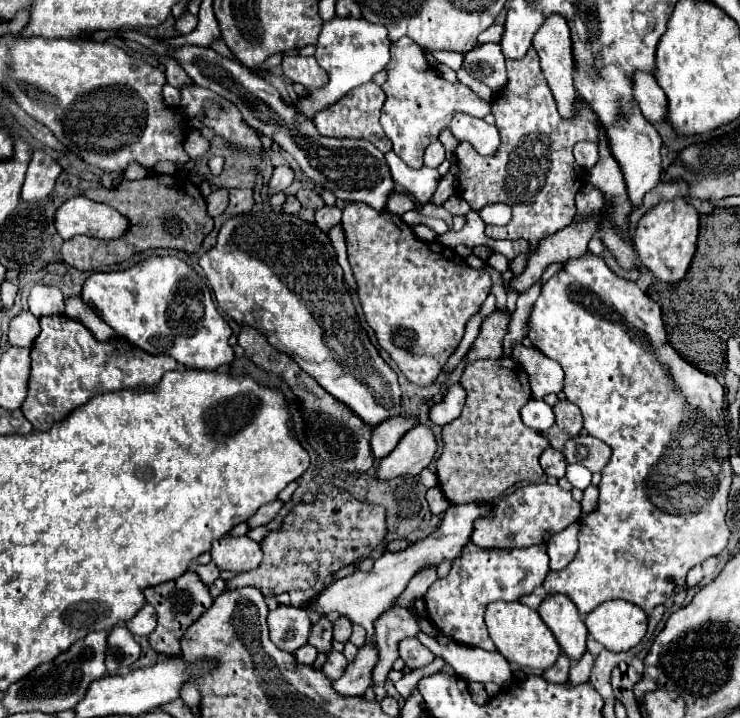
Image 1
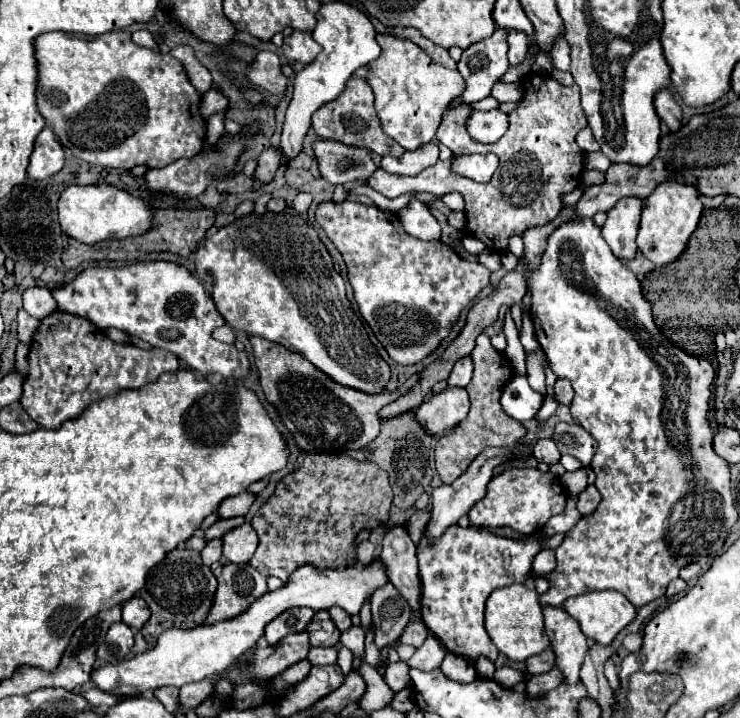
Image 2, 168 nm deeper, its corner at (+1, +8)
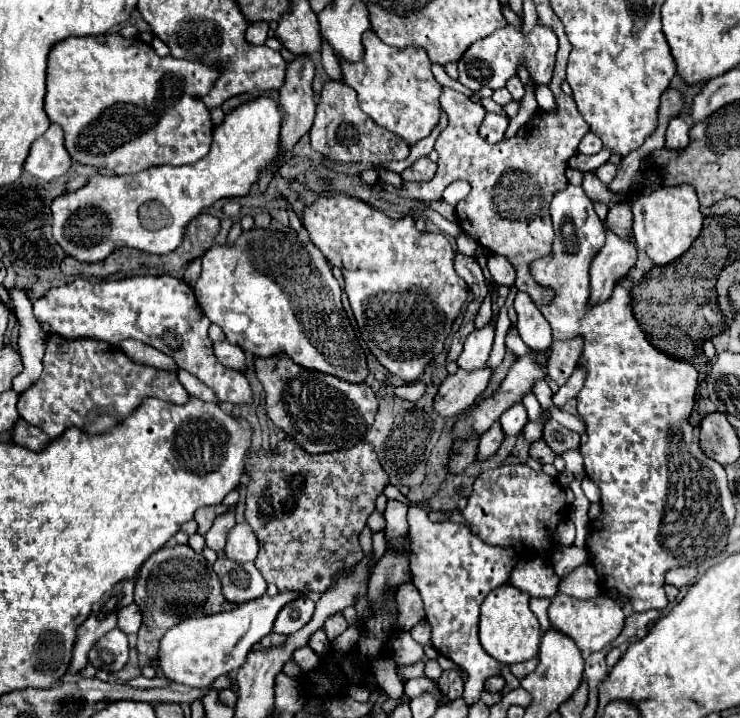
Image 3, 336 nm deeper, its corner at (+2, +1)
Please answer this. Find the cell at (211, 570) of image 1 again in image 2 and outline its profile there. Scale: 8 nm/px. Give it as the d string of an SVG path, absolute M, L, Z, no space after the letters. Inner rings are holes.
M211 539L207 541L205 549L201 551L201 557L203 557L203 565L213 565L221 559L221 539Z

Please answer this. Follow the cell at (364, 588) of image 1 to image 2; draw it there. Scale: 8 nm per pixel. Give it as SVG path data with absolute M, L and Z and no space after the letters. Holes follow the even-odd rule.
M381 557L373 563L365 565L363 569L357 567L343 567L343 569L317 569L313 565L299 567L291 579L277 591L267 591L267 595L259 597L243 615L215 623L215 625L199 625L191 631L165 631L159 635L157 645L133 659L121 661L117 665L105 665L93 673L93 683L105 693L117 695L119 699L137 697L149 689L159 689L165 685L181 687L185 683L203 681L207 677L219 675L227 671L231 665L239 661L249 649L255 647L263 629L269 621L293 607L311 607L313 611L331 609L333 605L345 609L349 615L359 615L363 603L385 583L389 583L387 567L383 565Z

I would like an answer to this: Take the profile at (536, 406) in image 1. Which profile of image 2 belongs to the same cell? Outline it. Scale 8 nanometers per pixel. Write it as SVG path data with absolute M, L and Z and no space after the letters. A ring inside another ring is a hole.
M515 375L515 379L511 379L511 383L507 385L507 391L503 391L501 403L507 415L523 423L535 419L537 411L543 405L543 395L529 387L525 375Z

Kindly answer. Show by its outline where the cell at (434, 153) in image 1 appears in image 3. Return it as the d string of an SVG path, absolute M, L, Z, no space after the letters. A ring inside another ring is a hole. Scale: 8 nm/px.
M424 156L416 160L410 168L406 168L400 176L404 182L428 182L434 178L434 174L436 174L436 164Z

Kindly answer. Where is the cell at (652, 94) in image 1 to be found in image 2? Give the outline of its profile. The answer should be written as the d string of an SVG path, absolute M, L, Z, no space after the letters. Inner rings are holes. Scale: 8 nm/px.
M665 87L661 89L657 95L655 95L655 111L659 115L659 119L671 129L671 131L677 131L681 127L681 109L679 105L675 103L671 91Z

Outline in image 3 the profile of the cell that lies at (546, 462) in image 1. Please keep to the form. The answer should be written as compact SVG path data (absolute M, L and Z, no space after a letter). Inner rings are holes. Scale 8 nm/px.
M538 440L538 442L534 442L532 446L530 446L530 458L534 458L536 462L540 462L540 464L552 464L554 462L554 458L556 458L556 454L552 452L552 448L544 442L544 440Z

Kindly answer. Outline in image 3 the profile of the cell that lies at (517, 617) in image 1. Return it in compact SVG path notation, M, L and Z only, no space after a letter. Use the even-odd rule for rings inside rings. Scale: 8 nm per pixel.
M502 584L494 588L480 606L480 622L478 622L478 638L482 648L502 664L526 662L538 654L540 646L540 626L528 608L530 596L510 584Z

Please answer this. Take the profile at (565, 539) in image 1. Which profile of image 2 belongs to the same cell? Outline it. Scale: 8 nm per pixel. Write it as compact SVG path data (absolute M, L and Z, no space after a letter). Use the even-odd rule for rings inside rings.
M541 551L537 557L535 557L535 563L533 563L533 575L539 577L539 575L547 575L551 573L551 569L555 569L555 551Z

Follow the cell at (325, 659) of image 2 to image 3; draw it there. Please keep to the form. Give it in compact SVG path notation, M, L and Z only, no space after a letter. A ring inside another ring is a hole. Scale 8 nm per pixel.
M310 646L298 648L292 658L294 658L294 662L302 668L302 672L310 672L310 670L318 668L318 664L320 664L320 658L314 654L314 650L312 650Z

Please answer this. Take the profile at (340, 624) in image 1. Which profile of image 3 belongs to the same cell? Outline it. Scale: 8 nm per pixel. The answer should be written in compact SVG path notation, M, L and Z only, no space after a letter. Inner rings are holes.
M334 614L334 616L330 616L330 618L326 620L326 624L324 624L324 632L326 632L326 636L328 636L330 642L336 640L346 628L348 628L348 624L346 624L346 620L344 620L342 614Z

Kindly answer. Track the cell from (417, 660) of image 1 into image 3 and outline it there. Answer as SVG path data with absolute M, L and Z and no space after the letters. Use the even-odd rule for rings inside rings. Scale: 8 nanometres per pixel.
M420 620L412 630L410 630L410 634L412 634L412 638L416 640L416 642L420 642L422 646L426 646L428 642L430 642L430 624L426 622L426 620Z

